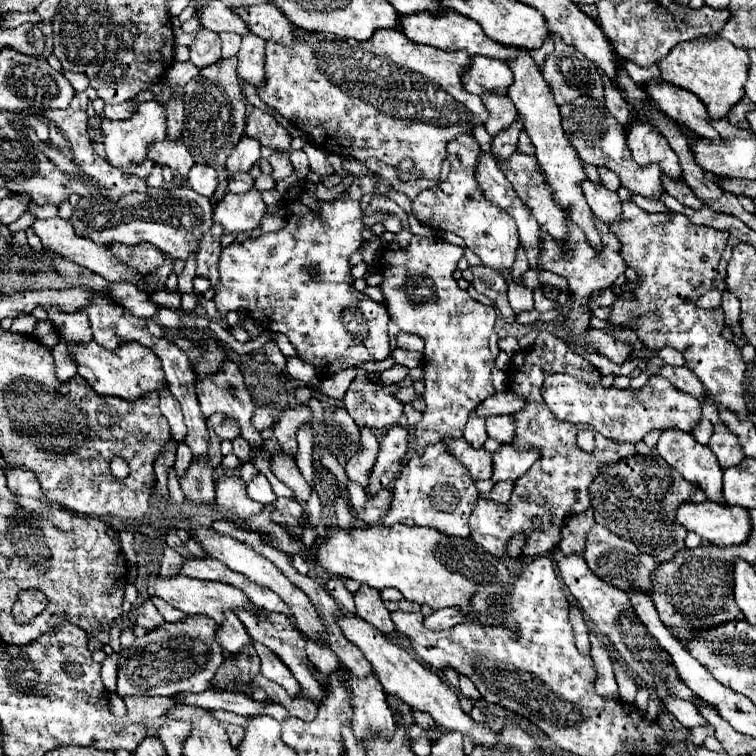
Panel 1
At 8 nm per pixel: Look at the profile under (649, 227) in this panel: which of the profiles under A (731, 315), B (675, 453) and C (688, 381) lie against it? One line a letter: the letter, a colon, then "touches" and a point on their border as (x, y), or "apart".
A: touches (723, 316)
B: touches (716, 457)
C: touches (698, 379)

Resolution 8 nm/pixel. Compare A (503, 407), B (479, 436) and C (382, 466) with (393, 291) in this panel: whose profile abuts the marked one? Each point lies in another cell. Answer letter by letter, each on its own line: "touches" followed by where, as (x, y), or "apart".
A: touches (484, 399)
B: touches (466, 422)
C: touches (411, 439)

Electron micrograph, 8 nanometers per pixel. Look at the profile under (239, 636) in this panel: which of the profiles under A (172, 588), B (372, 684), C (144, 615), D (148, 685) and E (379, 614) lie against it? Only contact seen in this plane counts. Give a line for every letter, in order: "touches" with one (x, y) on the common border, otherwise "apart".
A: touches (225, 614)
B: apart
C: apart
D: touches (217, 639)
E: apart

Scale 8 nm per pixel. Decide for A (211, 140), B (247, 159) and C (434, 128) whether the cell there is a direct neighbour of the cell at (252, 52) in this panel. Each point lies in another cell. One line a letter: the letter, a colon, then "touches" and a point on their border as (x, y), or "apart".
A: touches (236, 69)
B: apart
C: touches (263, 65)

